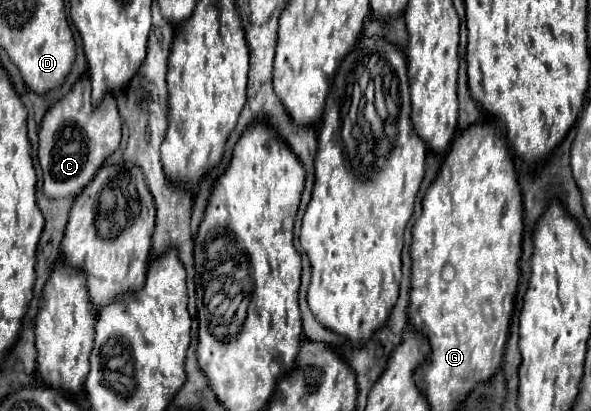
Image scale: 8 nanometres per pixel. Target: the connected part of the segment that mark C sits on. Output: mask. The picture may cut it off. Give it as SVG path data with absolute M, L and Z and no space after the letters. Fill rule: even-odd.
M79 78L73 88L59 100L55 102L43 116L41 128L39 128L39 164L43 172L43 192L49 198L65 198L65 196L77 196L89 180L93 180L95 172L101 168L107 156L111 156L121 142L121 120L117 112L115 98L111 94L105 94L103 98L103 108L93 106L91 102L91 82L89 78Z

